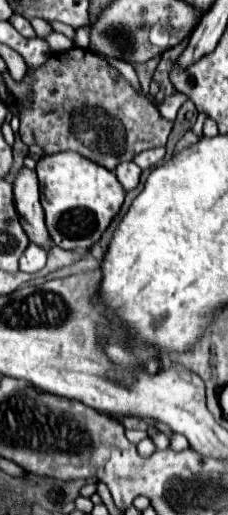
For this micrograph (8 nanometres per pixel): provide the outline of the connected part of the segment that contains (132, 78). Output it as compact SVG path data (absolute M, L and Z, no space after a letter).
M97 53L97 54L100 55L100 56L102 56L111 66L113 66L114 68L116 68L116 69L120 72L120 74L121 74L124 78L126 78L126 79L129 81L129 83L130 83L134 88L136 88L137 90L140 90L140 89L141 89L141 86L140 86L140 84L139 84L139 80L138 80L137 74L136 74L136 72L135 72L135 69L133 68L133 66L132 66L130 63L125 62L124 60L120 60L120 59L116 59L116 58L112 58L112 57L103 56L103 55L99 54L99 53Z

